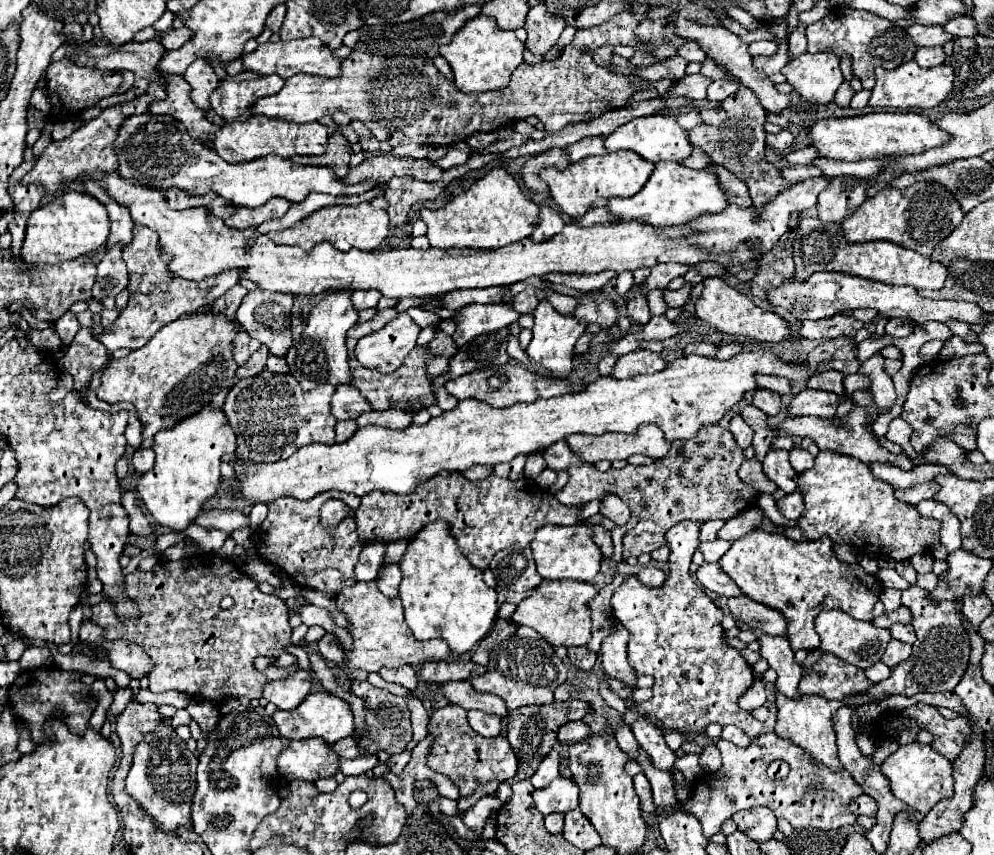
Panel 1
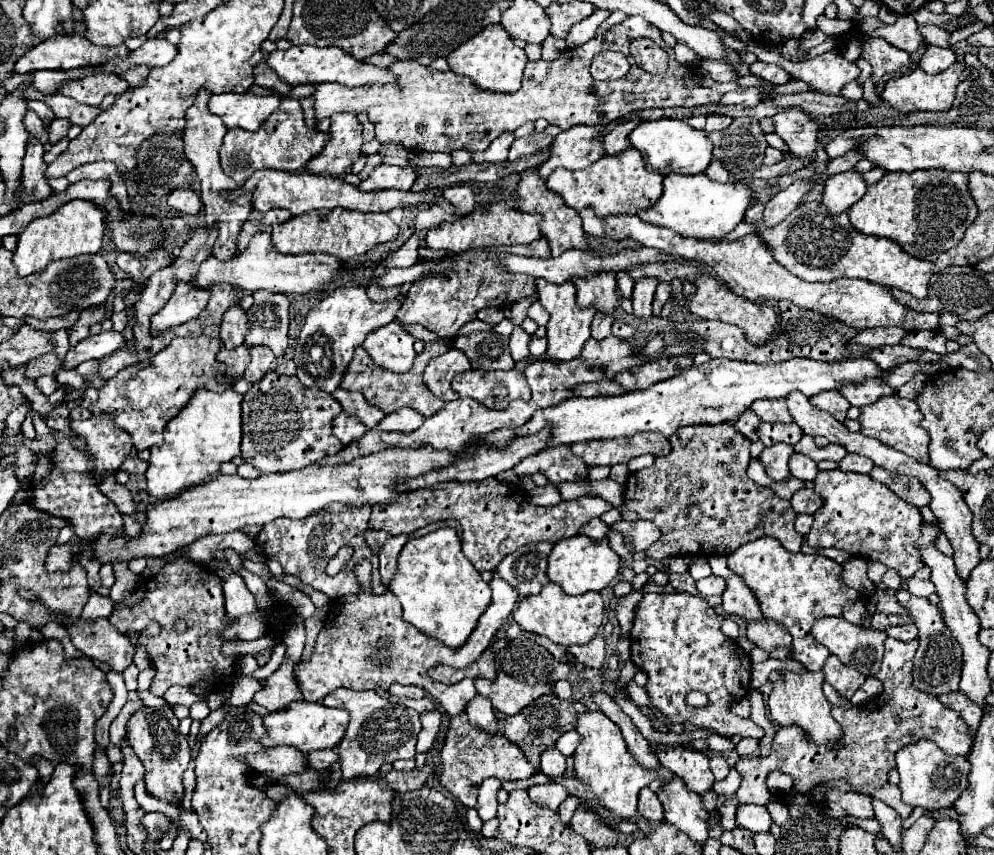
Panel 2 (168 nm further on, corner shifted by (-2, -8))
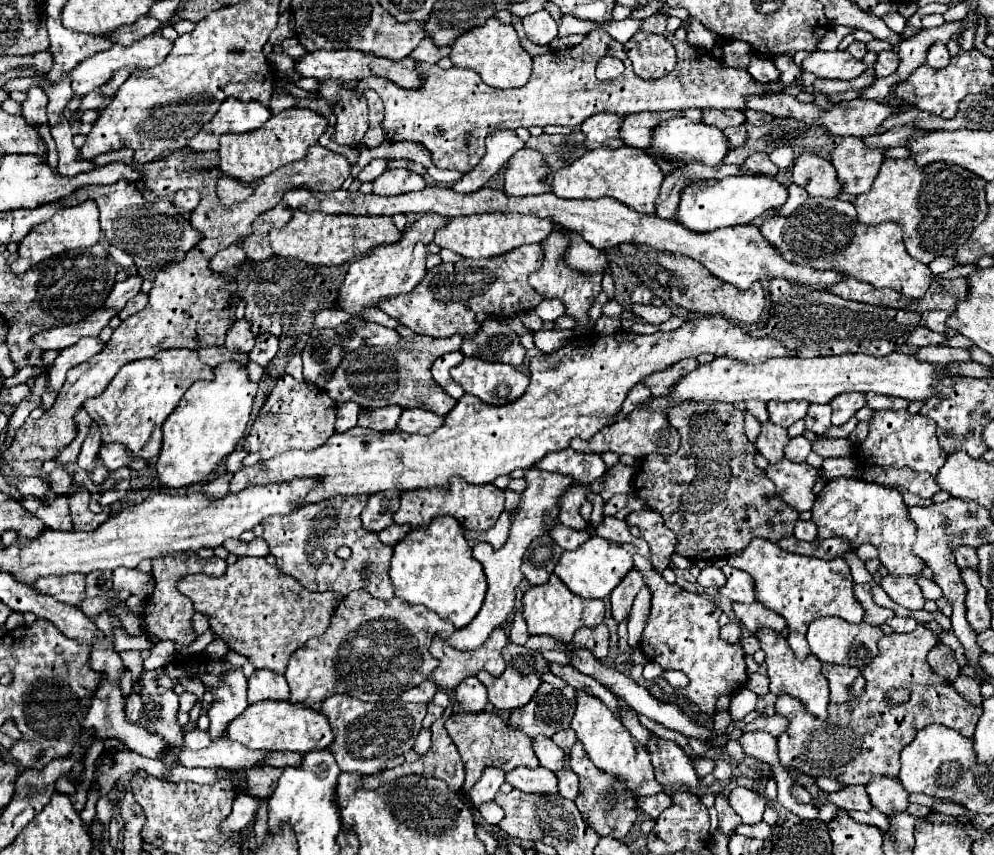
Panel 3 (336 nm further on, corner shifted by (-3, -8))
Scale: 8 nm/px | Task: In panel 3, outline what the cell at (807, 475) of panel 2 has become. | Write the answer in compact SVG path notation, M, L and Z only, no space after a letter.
M798 435L798 437L788 441L784 457L790 461L796 461L796 463L802 463L802 461L806 461L810 451L812 451L812 443L804 435Z

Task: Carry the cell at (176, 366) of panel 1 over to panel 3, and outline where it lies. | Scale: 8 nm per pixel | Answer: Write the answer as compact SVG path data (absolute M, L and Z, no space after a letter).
M166 349L152 359L138 359L124 365L102 395L88 399L84 409L100 425L104 443L120 443L134 457L152 459L162 447L160 429L176 409L182 395L196 381L212 381L212 369L192 349Z

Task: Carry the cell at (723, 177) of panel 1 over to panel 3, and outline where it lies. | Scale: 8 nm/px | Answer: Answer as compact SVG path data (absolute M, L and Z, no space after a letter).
M808 197L790 217L772 217L760 227L762 235L788 261L814 269L832 269L870 283L876 289L894 289L918 299L932 283L928 265L914 261L902 245L902 229L894 223L864 225L858 221L856 207L840 199Z

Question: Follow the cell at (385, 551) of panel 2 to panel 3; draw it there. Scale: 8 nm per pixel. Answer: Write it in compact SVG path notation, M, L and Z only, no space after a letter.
M394 523L394 525L386 527L386 529L380 533L380 539L382 539L382 543L394 547L394 545L396 545L404 535L408 535L408 533L410 533L410 525L398 525L398 523Z

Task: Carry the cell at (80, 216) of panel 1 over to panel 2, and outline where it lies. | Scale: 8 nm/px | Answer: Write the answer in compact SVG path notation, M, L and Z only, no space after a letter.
M75 199L75 201L61 205L55 213L51 213L43 219L35 219L33 223L29 223L25 227L25 231L19 235L13 263L17 267L17 273L21 277L25 277L25 275L43 271L51 261L77 257L77 255L85 255L85 253L95 255L101 249L103 233L105 233L105 221L103 221L101 209L97 205L93 205L91 201Z

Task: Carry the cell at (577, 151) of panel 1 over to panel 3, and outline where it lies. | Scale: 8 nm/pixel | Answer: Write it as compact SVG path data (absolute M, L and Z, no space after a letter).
M644 111L644 113L636 113L624 119L620 135L624 139L626 145L630 147L640 147L646 149L652 141L652 131L654 127L658 127L662 121L678 117L680 113L670 113L670 111Z

